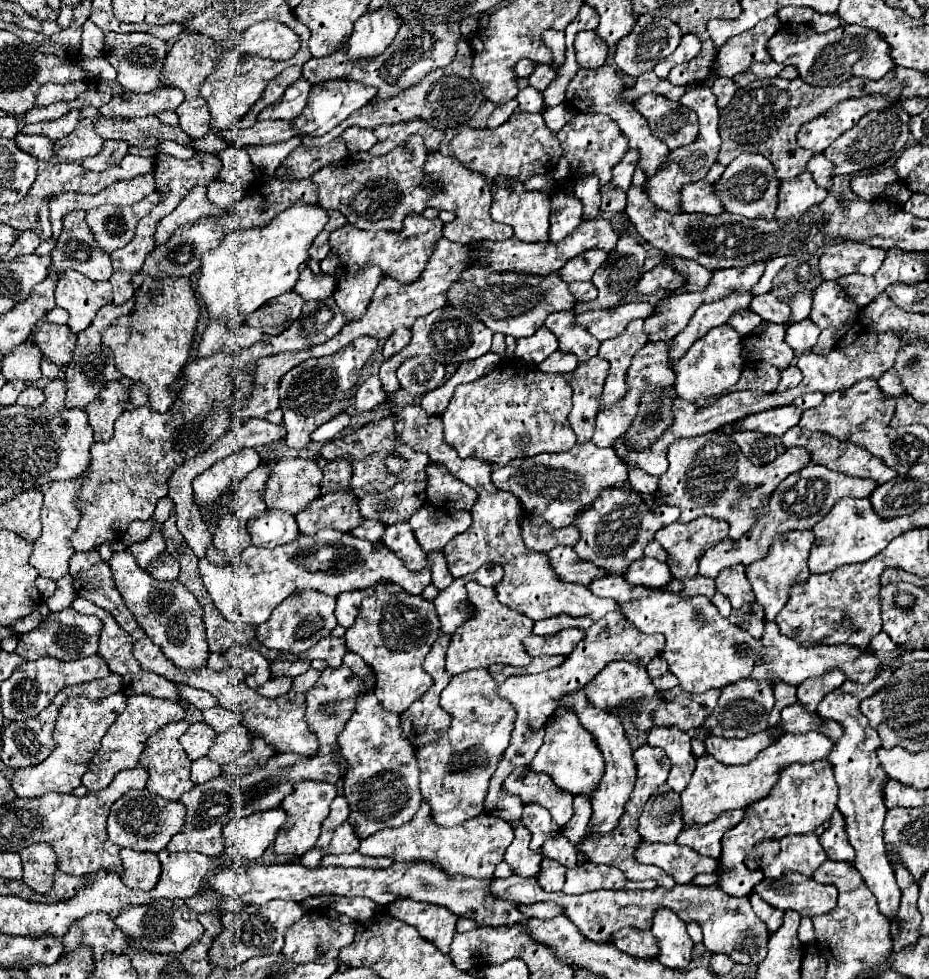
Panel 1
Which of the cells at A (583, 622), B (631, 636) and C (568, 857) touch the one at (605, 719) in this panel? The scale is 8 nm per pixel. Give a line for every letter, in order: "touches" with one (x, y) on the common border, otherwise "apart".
A: apart
B: touches (567, 696)
C: touches (576, 852)

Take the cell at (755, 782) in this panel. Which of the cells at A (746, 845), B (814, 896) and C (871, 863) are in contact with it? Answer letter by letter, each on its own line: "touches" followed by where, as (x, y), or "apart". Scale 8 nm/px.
A: touches (778, 777)
B: apart
C: touches (830, 750)

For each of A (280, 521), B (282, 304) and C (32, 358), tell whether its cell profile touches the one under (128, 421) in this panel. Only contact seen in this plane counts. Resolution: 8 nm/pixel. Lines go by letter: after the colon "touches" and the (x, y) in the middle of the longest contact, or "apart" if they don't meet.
A: apart
B: touches (285, 329)
C: apart

